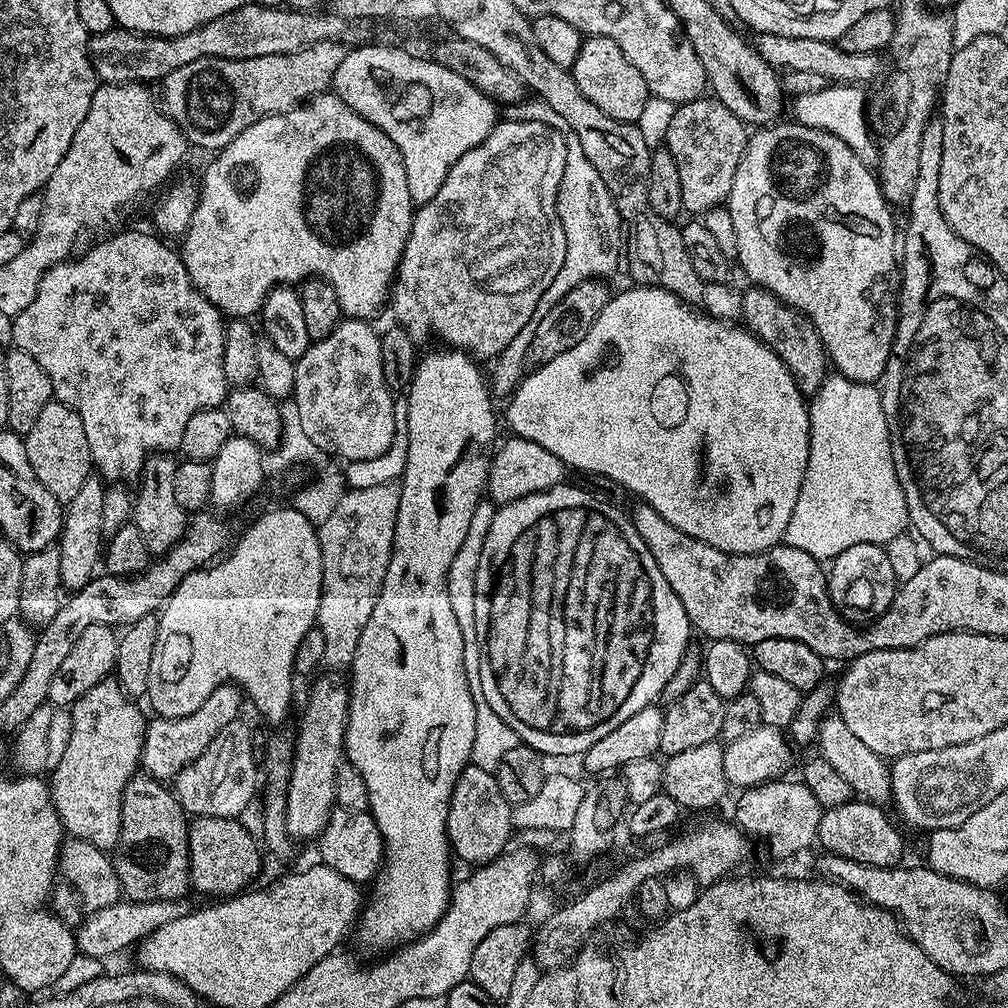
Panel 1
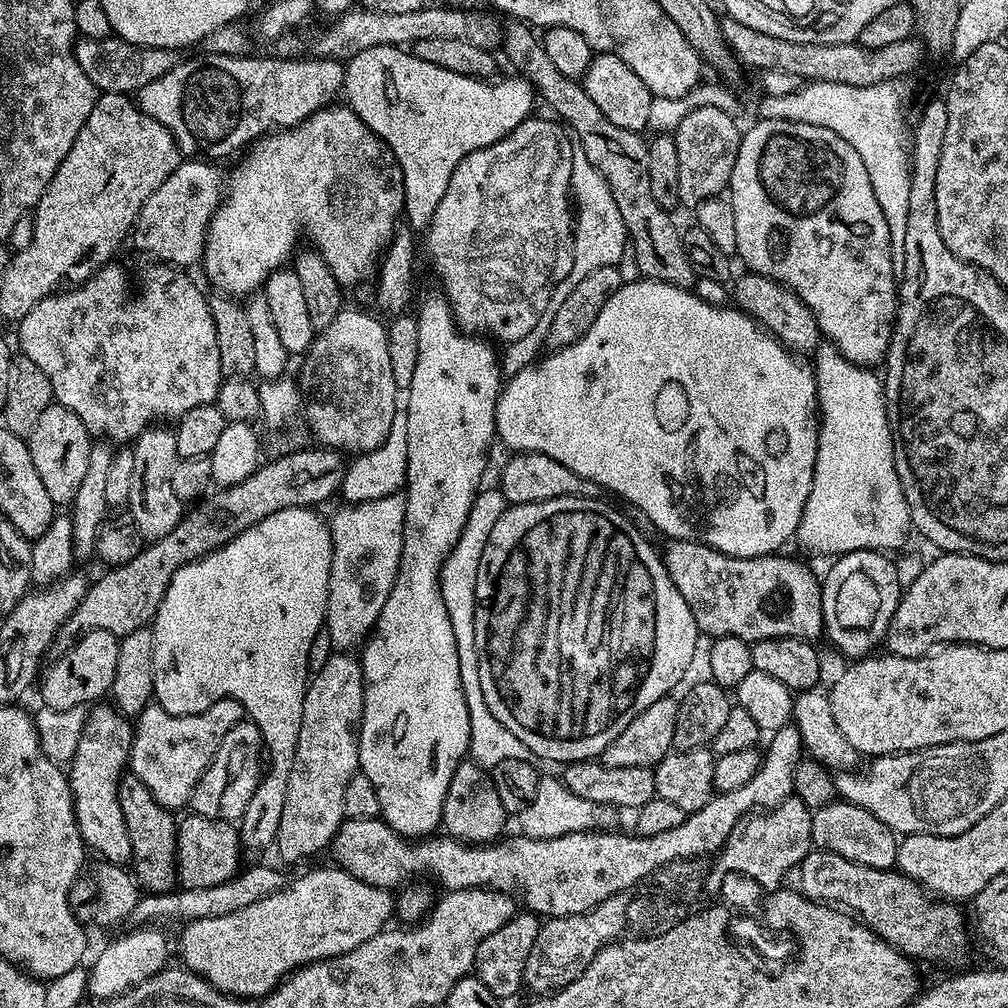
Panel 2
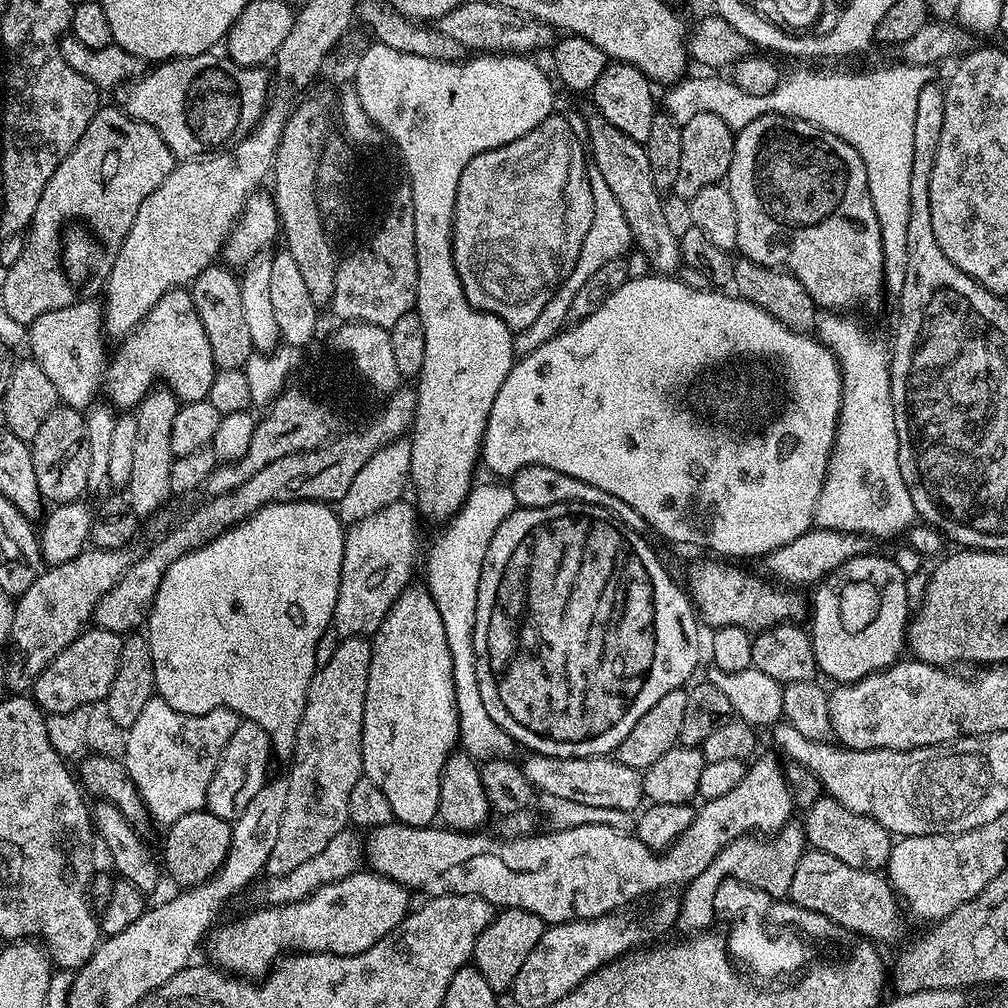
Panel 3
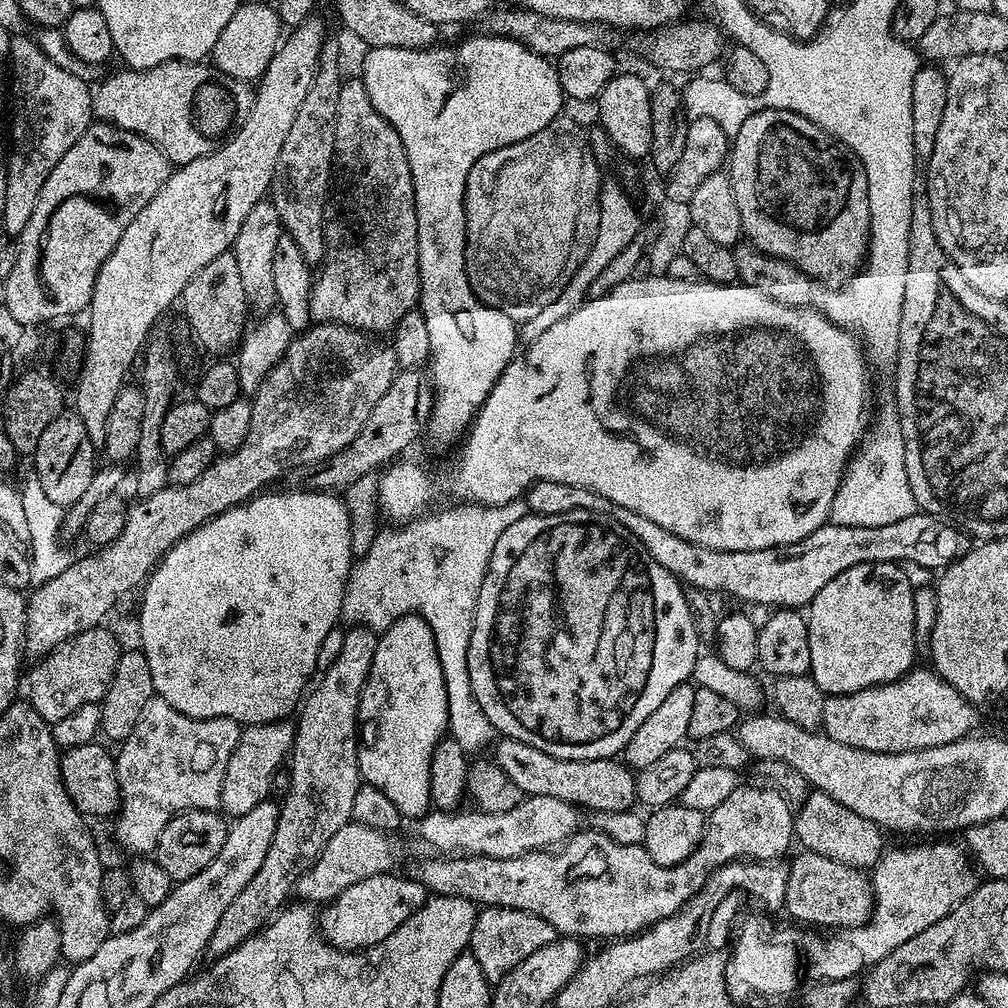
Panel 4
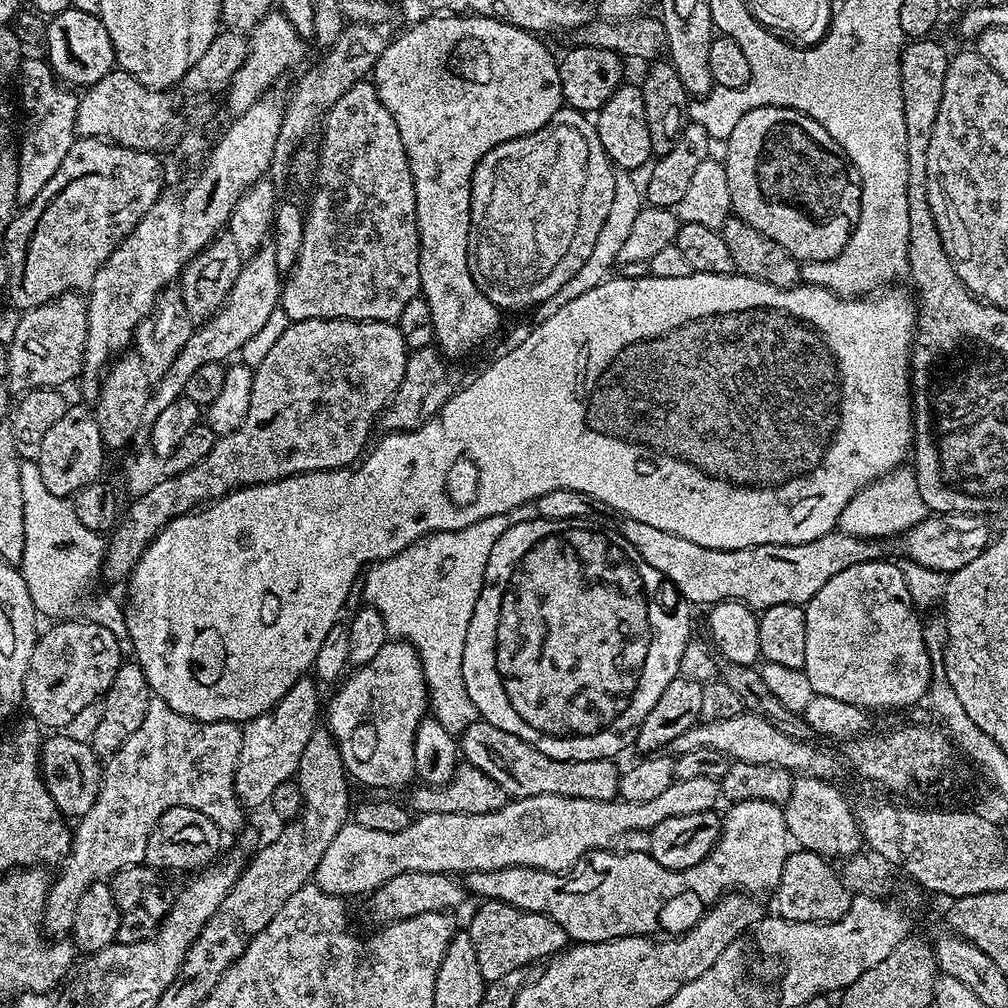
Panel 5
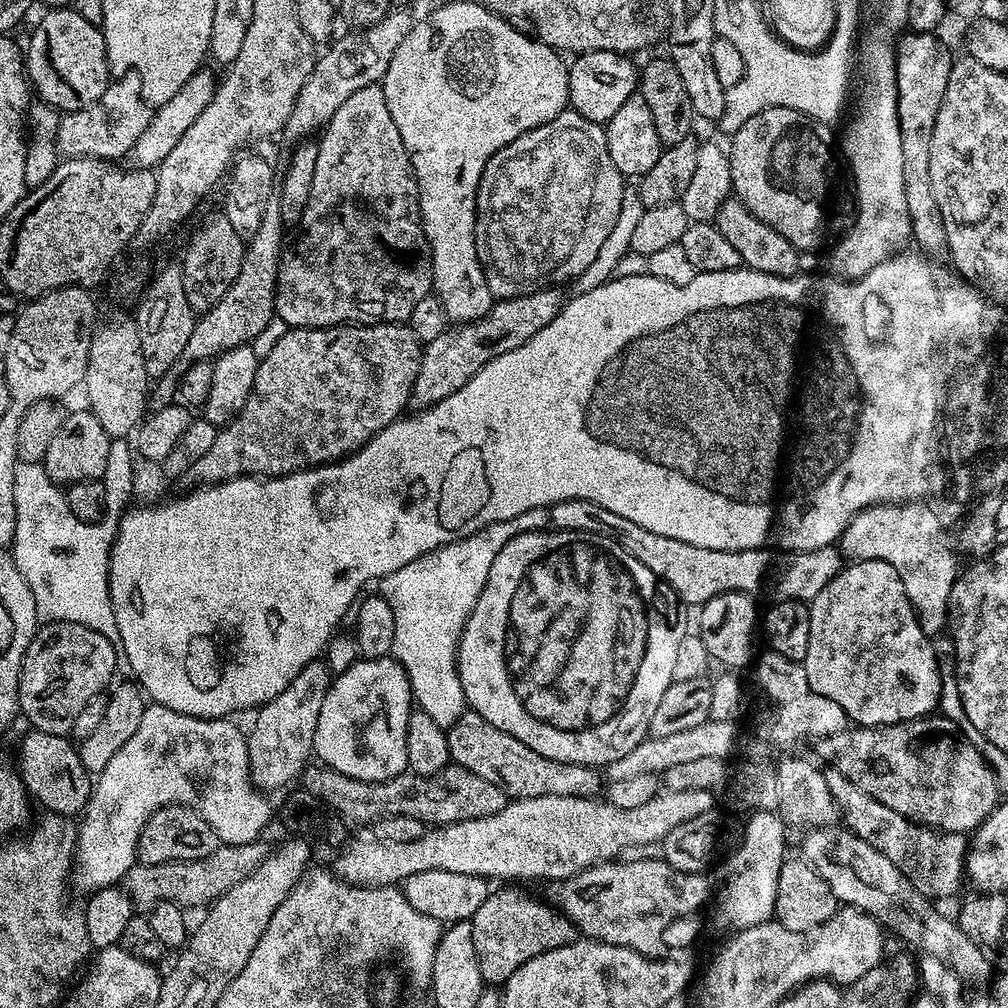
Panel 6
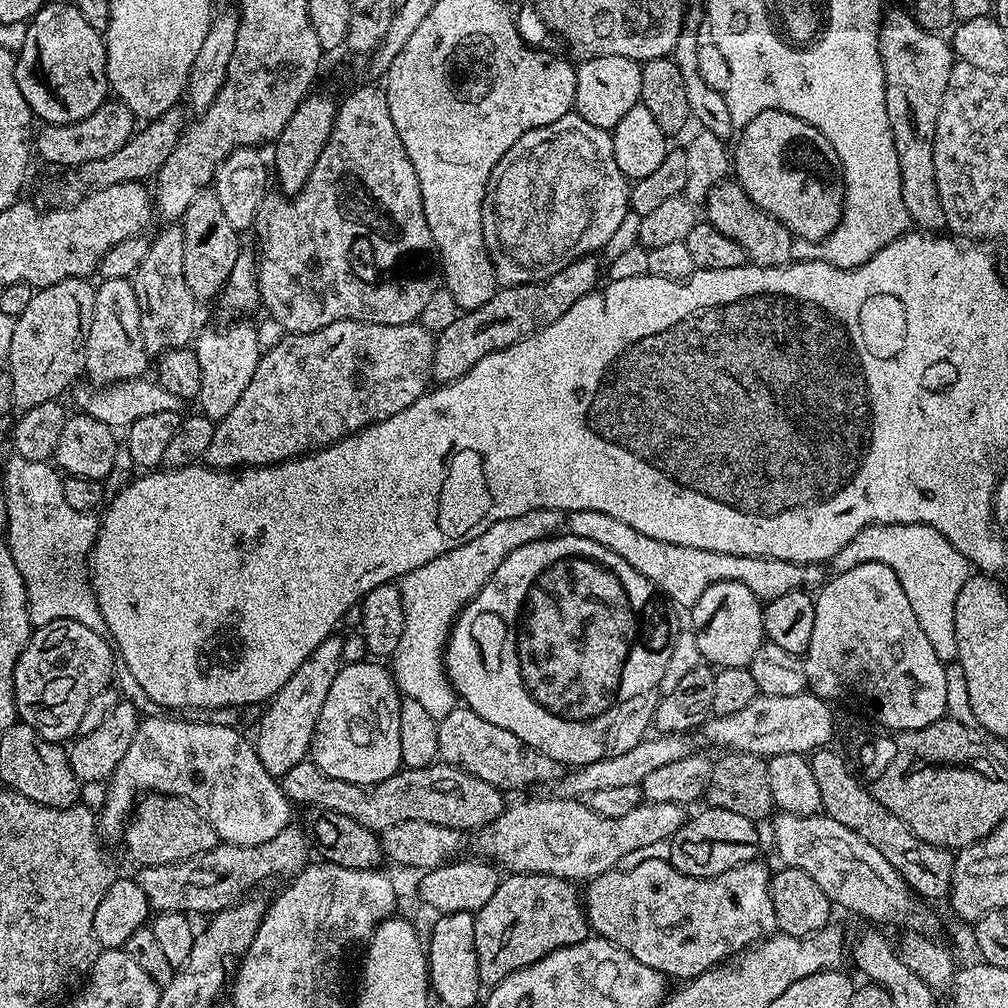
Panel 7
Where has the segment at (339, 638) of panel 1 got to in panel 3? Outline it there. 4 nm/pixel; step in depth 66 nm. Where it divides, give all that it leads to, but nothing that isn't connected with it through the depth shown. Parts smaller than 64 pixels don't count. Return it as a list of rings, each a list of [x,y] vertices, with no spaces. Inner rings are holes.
[[[407,499],[390,502],[384,509],[353,523],[344,533],[342,574],[338,582],[338,602],[334,602],[331,627],[337,637],[371,637],[382,626],[388,611],[409,587],[412,551],[416,548],[418,512]]]

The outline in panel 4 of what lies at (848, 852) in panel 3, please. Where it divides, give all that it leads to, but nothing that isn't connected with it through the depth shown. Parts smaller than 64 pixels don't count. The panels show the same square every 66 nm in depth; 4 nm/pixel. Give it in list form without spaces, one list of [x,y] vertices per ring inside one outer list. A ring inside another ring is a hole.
[[[817,790],[809,791],[806,802],[795,813],[795,839],[800,840],[801,849],[822,854],[822,858],[830,858],[834,862],[842,862],[851,868],[861,870],[875,869],[876,863],[886,851],[885,833],[880,825],[854,814],[840,802],[826,793]]]

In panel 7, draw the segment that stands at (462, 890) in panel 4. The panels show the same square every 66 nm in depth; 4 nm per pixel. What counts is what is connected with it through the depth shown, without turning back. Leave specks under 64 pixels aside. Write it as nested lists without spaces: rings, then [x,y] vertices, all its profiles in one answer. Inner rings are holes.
[[[667,859],[644,860],[633,868],[604,872],[586,884],[589,929],[599,939],[616,944],[666,978],[679,982],[693,980],[695,976],[739,957],[753,944],[768,939],[777,931],[771,894],[772,874],[760,863],[739,864],[722,874],[705,877],[682,874]]]

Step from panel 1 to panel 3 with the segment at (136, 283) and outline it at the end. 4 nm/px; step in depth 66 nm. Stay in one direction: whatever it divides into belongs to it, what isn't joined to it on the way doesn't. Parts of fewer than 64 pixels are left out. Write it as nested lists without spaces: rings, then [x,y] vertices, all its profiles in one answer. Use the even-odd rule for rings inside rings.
[[[178,287],[162,294],[139,326],[117,343],[120,345],[112,361],[100,376],[104,340],[106,333],[101,305],[87,298],[62,306],[62,310],[50,310],[26,328],[26,348],[32,351],[29,352],[31,359],[42,366],[42,374],[50,378],[57,397],[69,408],[87,410],[97,403],[100,380],[104,383],[105,394],[120,410],[135,409],[153,391],[156,379],[160,379],[159,383],[177,401],[189,404],[195,400],[207,400],[210,382],[218,369],[206,330],[202,330],[202,320],[194,310],[191,291]]]

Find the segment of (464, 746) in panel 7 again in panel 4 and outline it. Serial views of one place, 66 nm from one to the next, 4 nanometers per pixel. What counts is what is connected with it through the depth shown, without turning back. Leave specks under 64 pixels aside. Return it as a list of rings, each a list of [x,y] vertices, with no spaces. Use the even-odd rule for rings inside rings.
[[[517,740],[495,741],[494,761],[525,796],[549,796],[592,812],[624,812],[637,807],[633,769],[616,758],[606,760],[556,760],[550,754]]]

